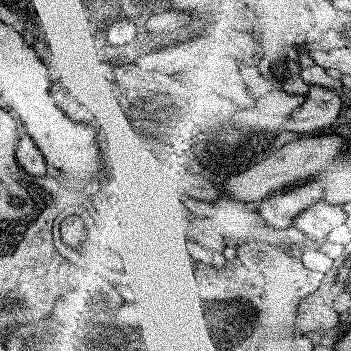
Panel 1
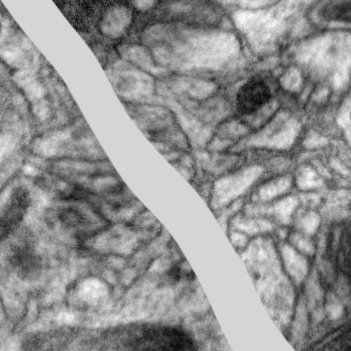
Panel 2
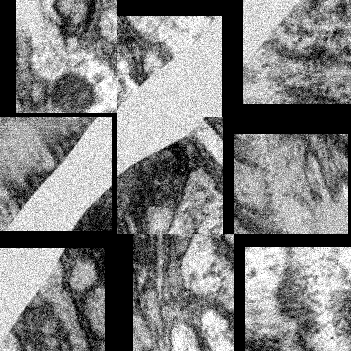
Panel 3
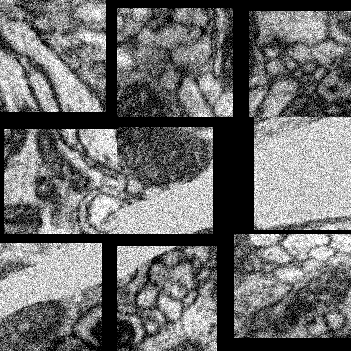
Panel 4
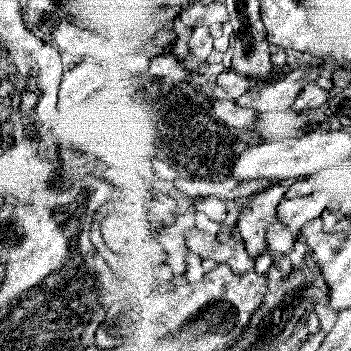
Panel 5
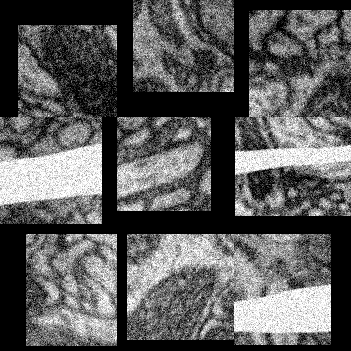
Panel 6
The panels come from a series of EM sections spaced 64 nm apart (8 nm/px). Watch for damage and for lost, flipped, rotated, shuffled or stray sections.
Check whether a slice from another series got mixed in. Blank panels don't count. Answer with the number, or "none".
3

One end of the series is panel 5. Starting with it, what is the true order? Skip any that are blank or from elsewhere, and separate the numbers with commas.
5, 6, 4, 1, 2

